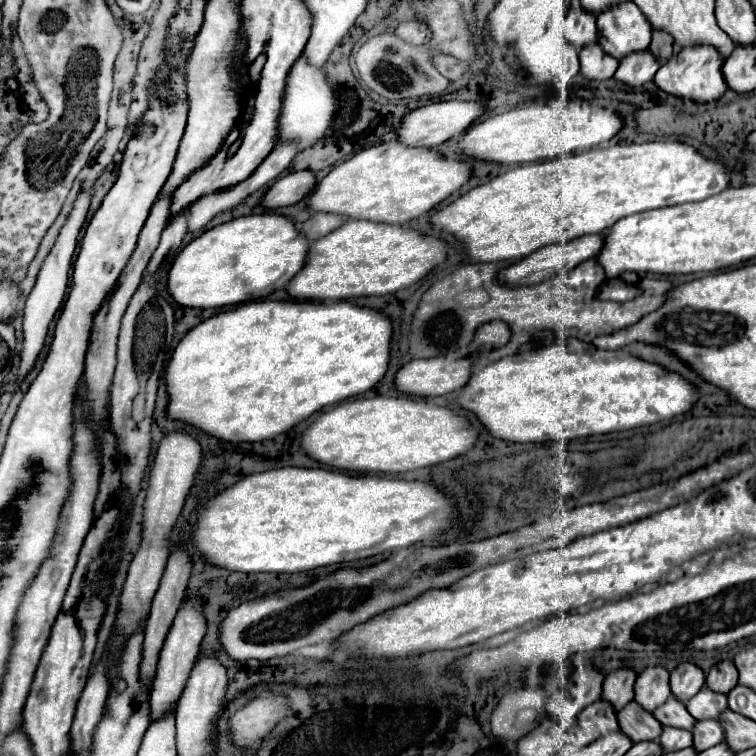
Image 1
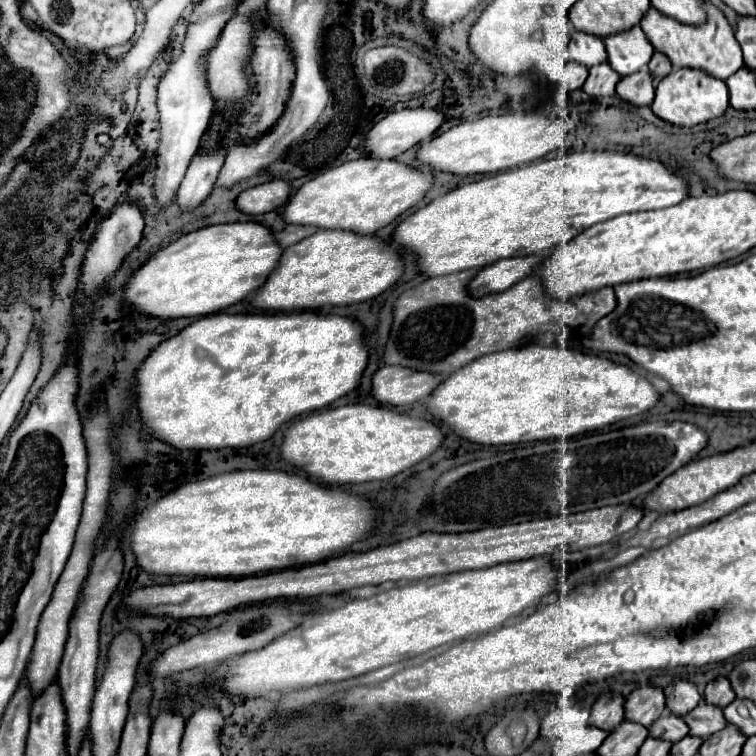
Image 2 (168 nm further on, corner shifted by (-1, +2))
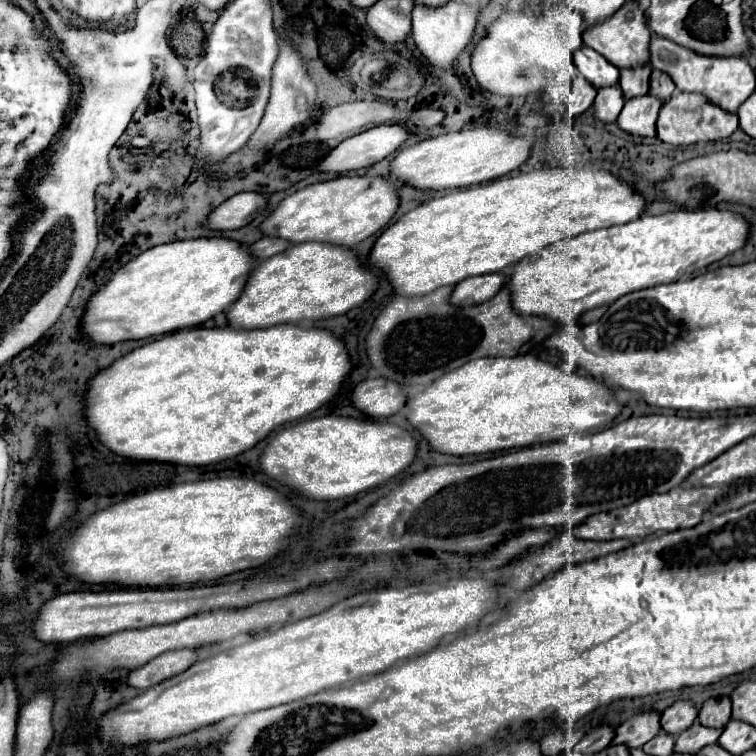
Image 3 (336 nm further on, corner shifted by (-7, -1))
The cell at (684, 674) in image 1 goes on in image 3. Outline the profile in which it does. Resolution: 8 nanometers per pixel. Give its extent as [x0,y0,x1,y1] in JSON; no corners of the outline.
[661,701,697,735]

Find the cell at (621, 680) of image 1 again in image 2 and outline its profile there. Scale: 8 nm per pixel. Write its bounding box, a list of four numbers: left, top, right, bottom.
[589,692,625,730]

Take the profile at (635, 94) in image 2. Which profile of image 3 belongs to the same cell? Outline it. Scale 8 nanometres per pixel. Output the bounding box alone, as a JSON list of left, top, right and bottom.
[617,95,661,137]

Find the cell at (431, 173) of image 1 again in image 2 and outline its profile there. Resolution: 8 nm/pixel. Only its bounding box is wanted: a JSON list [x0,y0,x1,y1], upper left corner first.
[285,156,435,234]

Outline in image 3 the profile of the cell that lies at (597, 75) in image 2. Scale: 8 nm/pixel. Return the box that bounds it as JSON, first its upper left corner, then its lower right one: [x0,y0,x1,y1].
[593,87,623,123]

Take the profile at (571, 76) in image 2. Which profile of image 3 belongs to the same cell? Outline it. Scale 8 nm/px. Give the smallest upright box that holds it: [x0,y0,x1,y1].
[563,75,597,117]

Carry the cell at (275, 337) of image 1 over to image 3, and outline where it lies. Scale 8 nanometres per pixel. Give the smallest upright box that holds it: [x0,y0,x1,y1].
[85,325,349,465]

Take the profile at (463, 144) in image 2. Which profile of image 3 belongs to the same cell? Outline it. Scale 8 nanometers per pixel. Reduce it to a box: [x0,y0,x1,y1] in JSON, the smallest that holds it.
[389,127,531,189]

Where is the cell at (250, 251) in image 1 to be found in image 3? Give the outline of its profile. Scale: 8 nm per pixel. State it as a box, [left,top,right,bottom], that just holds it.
[79,237,255,345]

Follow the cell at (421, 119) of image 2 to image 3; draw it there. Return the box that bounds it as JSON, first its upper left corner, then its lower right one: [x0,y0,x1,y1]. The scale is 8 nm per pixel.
[319,125,409,173]

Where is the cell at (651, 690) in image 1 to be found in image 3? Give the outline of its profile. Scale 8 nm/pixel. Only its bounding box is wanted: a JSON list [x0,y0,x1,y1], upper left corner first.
[611,713,659,749]

